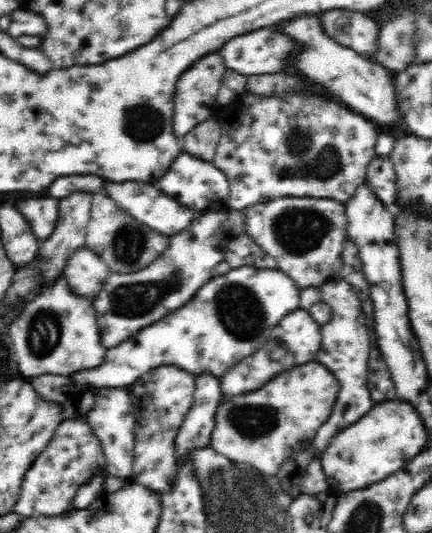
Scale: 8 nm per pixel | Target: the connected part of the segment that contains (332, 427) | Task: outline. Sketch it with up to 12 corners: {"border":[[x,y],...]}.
{"border":[[341,278],[319,287],[331,306],[315,362],[339,382],[314,435],[319,453],[374,407],[361,300]]}

